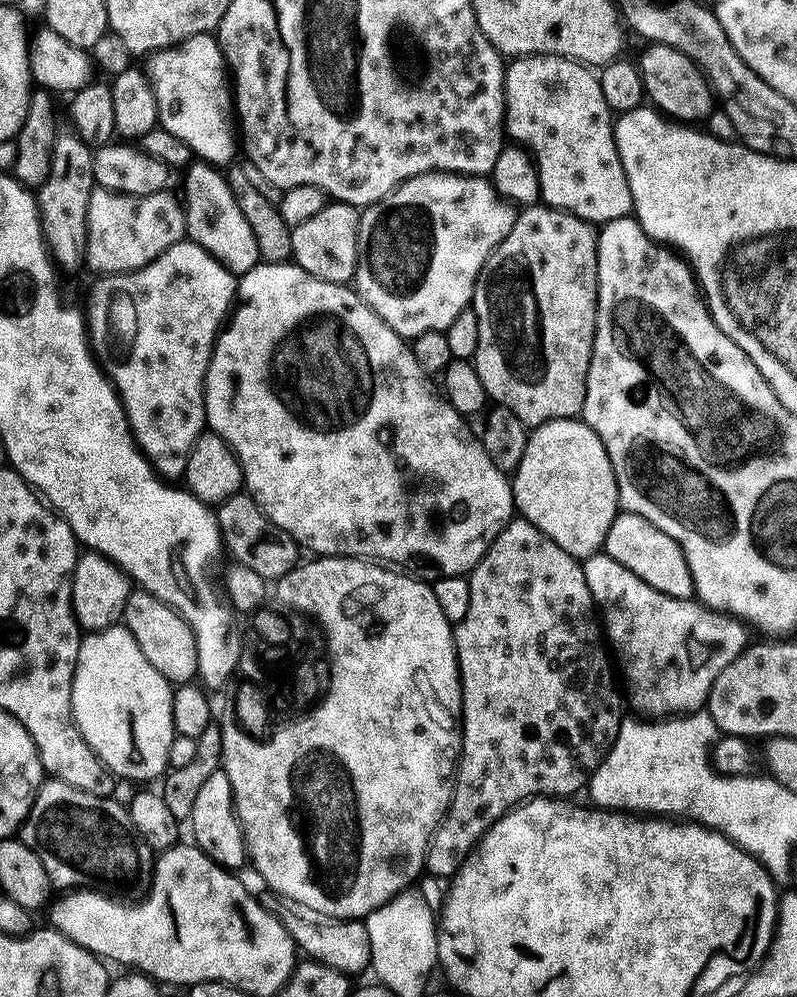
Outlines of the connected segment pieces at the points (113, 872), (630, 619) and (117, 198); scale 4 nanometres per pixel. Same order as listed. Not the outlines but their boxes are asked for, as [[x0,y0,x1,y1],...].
[[18,778,154,890],[583,554,750,718],[86,187,185,274]]

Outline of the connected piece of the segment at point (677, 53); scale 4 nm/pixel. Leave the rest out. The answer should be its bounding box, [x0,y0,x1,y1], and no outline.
[638,43,714,122]

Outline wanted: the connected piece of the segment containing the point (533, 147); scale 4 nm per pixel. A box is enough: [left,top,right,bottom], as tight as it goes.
[504,54,632,226]

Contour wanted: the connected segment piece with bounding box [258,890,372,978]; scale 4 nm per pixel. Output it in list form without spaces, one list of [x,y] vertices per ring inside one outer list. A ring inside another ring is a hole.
[[[271,890],[259,893],[258,899],[262,910],[266,910],[266,914],[274,914],[274,918],[278,918],[278,922],[282,922],[282,930],[286,930],[286,934],[290,934],[297,949],[307,959],[330,966],[334,970],[343,972],[349,978],[355,978],[359,972],[365,971],[367,973],[369,971],[372,962],[370,937],[363,919],[325,922],[320,918],[309,918],[291,900],[285,896],[279,896],[278,893]],[[307,918],[312,920],[307,920]]]

